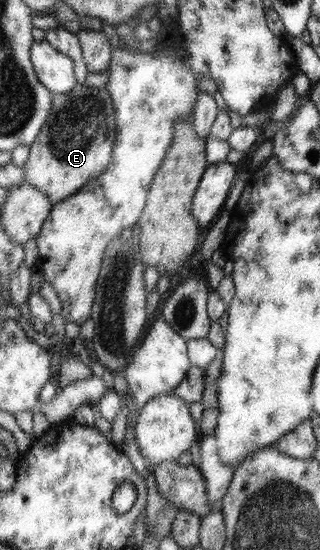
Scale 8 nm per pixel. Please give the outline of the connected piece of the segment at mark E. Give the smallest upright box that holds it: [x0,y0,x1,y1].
[24,84,116,204]

